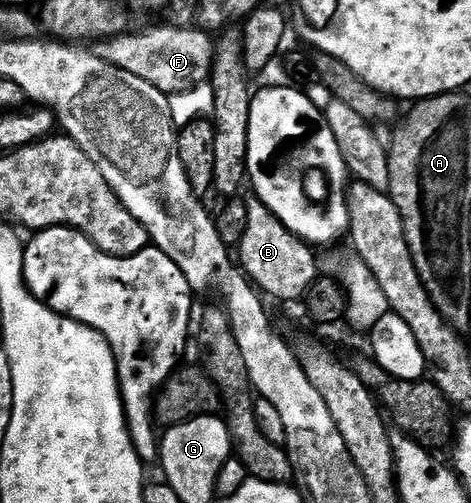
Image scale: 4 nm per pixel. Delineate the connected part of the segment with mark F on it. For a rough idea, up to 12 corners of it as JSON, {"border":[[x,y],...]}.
{"border":[[157,27],[101,49],[169,97],[208,82],[216,40]]}

